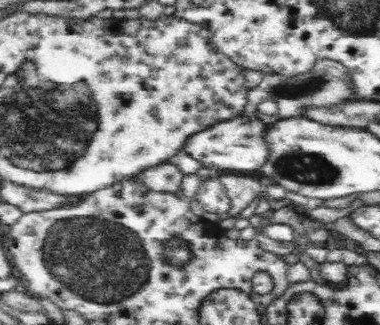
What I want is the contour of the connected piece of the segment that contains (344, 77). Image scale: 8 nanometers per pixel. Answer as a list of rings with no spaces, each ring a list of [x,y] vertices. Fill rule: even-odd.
[[[320,59],[312,64],[309,71],[302,74],[293,74],[292,76],[278,73],[263,74],[260,84],[248,89],[246,106],[244,106],[241,114],[250,116],[250,118],[254,116],[254,118],[262,120],[264,124],[268,124],[268,122],[276,122],[276,118],[300,116],[304,110],[310,110],[310,108],[333,108],[340,104],[355,101],[361,101],[361,98],[359,98],[359,93],[356,92],[352,78],[350,78],[350,70],[346,66],[342,66],[338,61]],[[263,101],[276,103],[278,114],[262,114],[258,110],[258,106]]]

